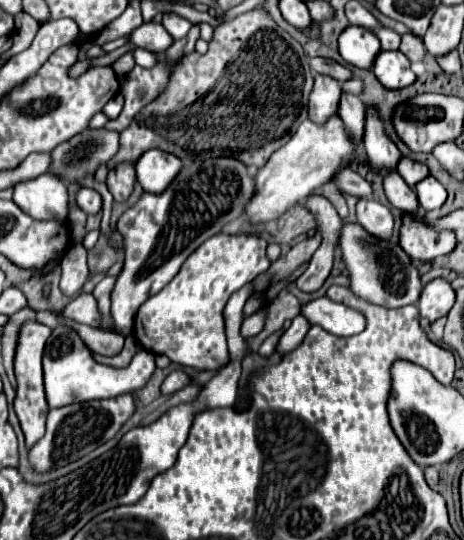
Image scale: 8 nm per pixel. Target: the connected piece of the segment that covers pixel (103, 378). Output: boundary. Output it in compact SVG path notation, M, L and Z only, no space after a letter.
M58 325L44 349L44 391L46 391L46 401L50 409L78 403L78 401L92 401L92 399L106 399L106 397L116 397L122 393L136 391L136 373L134 369L114 369L108 365L98 365L92 359L92 353L86 349L86 345L80 341L76 331L70 327Z

